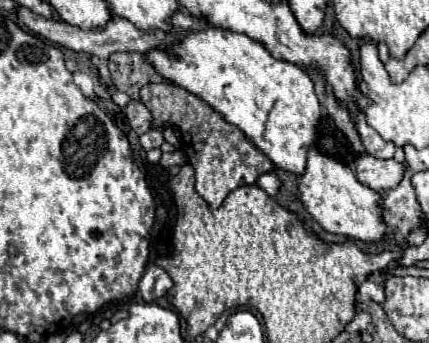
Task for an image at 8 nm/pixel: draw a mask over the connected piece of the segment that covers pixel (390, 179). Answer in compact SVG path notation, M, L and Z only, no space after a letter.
M359 155L353 169L363 185L383 193L399 185L399 181L403 179L405 165L395 159L377 159L371 155Z

